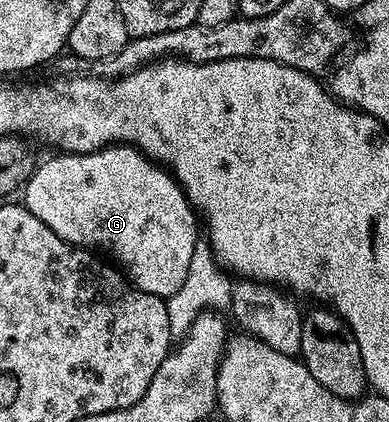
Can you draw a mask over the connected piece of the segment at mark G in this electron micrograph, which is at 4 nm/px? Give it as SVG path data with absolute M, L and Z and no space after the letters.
M127 144L101 148L98 152L70 152L50 156L53 157L50 160L43 161L42 164L40 161L29 175L29 180L23 189L25 208L31 210L31 214L35 214L35 218L39 218L39 222L43 222L43 226L47 226L47 230L55 230L55 234L59 234L59 238L63 238L69 244L76 244L78 248L92 250L97 254L104 254L124 273L134 288L162 298L175 294L175 290L179 290L179 286L183 286L183 281L187 279L187 269L191 266L191 254L195 254L195 246L199 239L199 233L197 233L197 228L199 232L199 216L185 196L185 191L182 190L176 178L173 177L172 171L166 170L162 165L154 164L138 148L131 148Z

